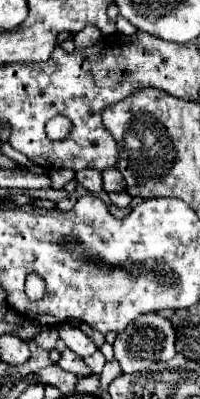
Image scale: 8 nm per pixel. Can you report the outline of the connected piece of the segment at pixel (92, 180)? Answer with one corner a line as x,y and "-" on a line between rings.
84,168
80,172
76,172
76,180
80,186
84,186
88,192
102,192
102,174
94,168

